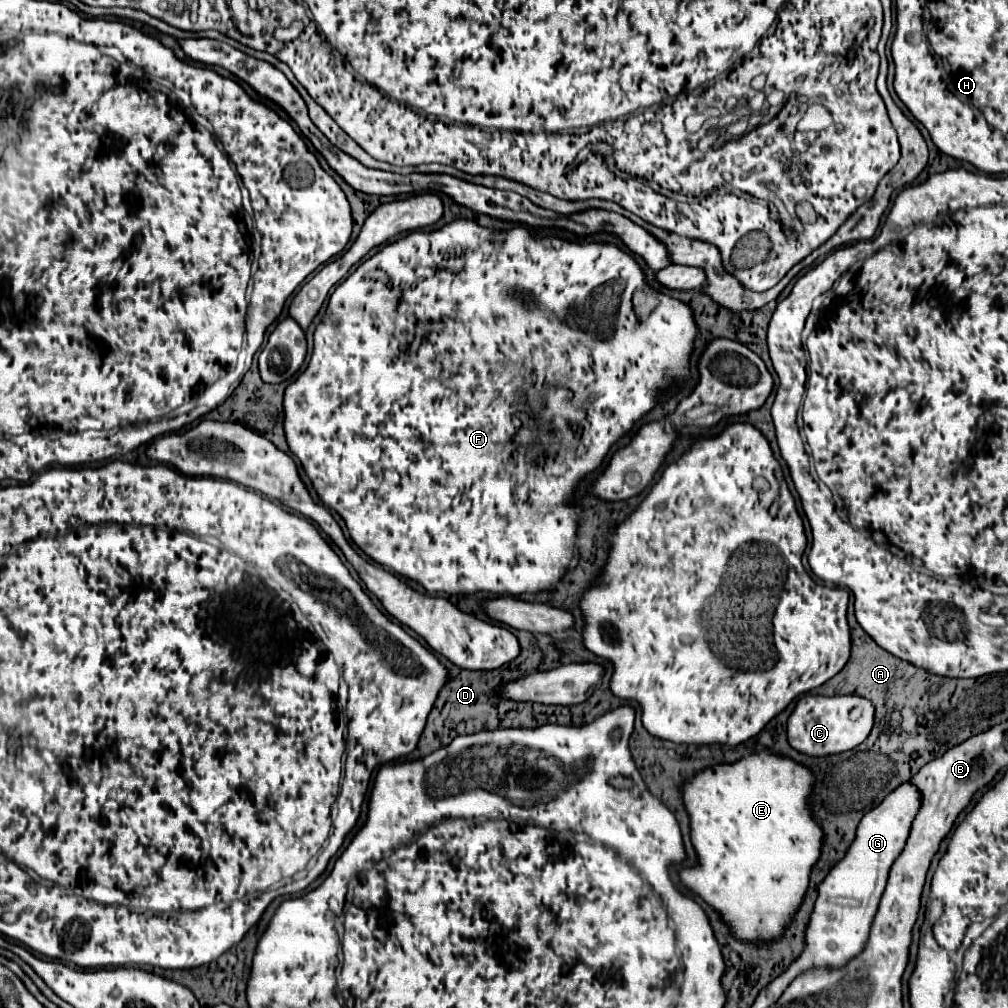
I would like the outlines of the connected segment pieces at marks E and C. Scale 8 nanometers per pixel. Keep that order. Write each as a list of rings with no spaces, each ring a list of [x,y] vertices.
[[[761,751],[761,753],[749,755],[733,765],[717,765],[713,769],[705,769],[683,785],[683,801],[685,801],[685,807],[689,811],[689,817],[691,817],[691,841],[693,841],[693,847],[699,855],[699,865],[693,868],[680,866],[677,869],[678,876],[680,881],[683,881],[691,891],[695,891],[715,911],[719,911],[723,915],[723,919],[731,927],[733,935],[737,935],[737,939],[743,943],[763,943],[765,939],[777,939],[779,935],[783,935],[791,917],[799,909],[799,903],[803,901],[803,895],[809,887],[811,867],[813,867],[813,863],[817,863],[817,859],[821,855],[821,839],[823,839],[823,831],[815,823],[815,819],[811,817],[811,809],[809,809],[809,795],[811,795],[813,783],[815,783],[815,777],[803,765],[799,765],[787,757],[777,757],[777,755],[769,755],[769,753]]]
[[[807,695],[797,701],[787,723],[789,745],[809,757],[827,757],[861,745],[873,727],[873,705],[857,695]]]

